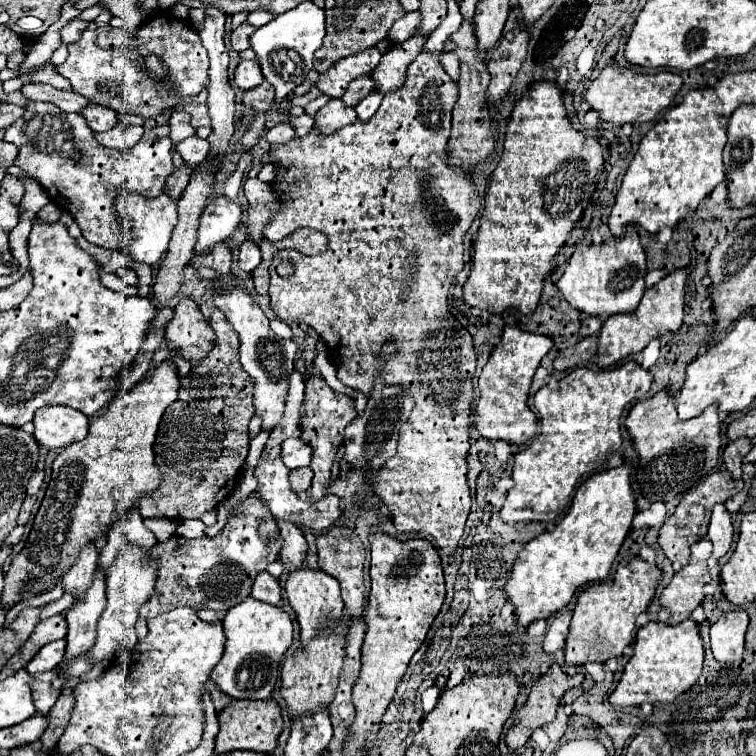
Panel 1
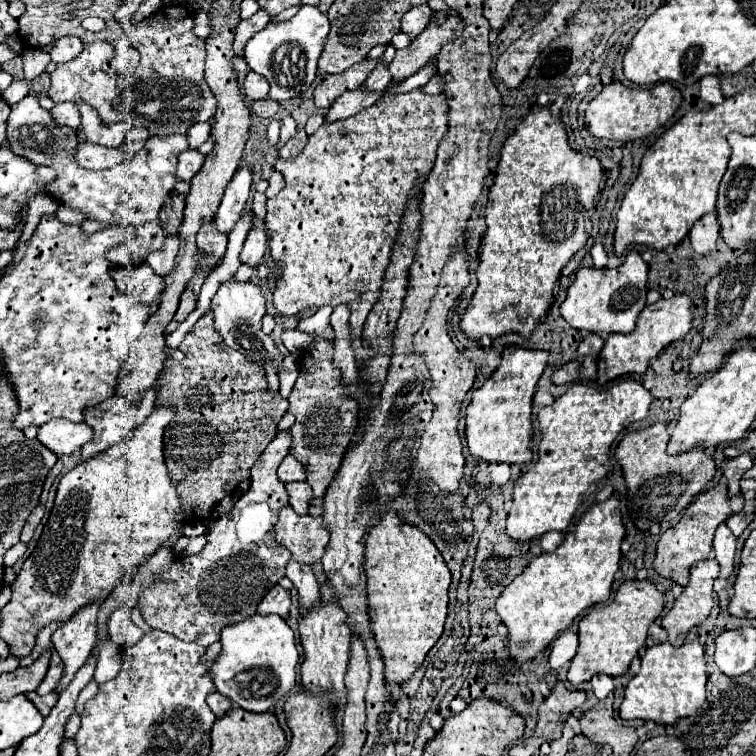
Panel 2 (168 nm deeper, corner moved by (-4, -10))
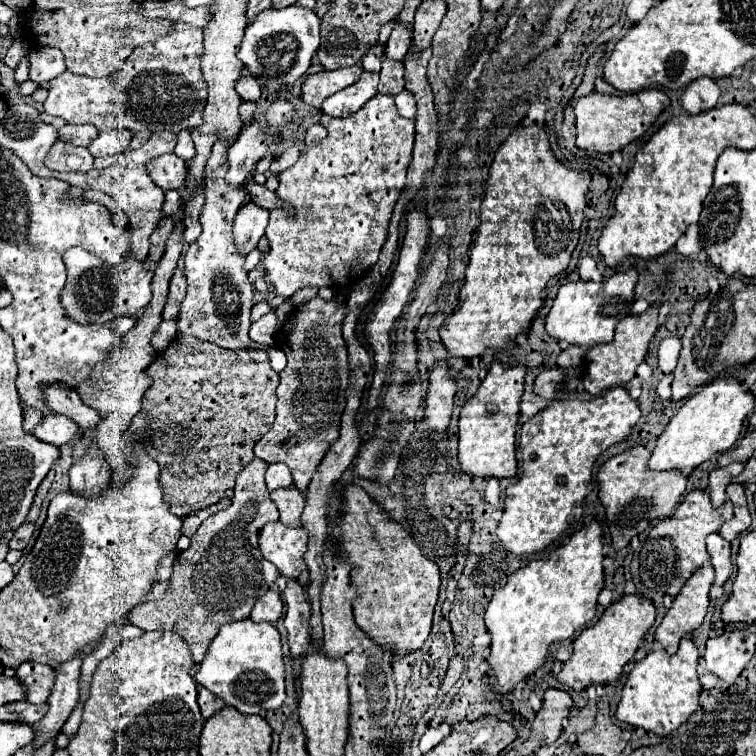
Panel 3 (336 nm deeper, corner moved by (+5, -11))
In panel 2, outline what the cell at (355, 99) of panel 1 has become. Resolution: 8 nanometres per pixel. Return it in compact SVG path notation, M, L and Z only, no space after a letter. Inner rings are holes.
M380 63L380 65L372 71L372 75L364 81L362 89L364 89L364 91L380 91L380 93L382 93L382 91L388 87L390 81L392 81L392 77L390 77L386 65Z

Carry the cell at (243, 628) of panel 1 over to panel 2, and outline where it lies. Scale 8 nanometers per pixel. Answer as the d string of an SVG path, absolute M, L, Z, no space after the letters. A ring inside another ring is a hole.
M252 615L236 625L228 625L220 635L222 653L218 655L212 671L212 681L218 693L232 699L234 705L262 713L270 711L276 701L280 701L292 687L296 679L298 649L296 639L288 623L278 615Z

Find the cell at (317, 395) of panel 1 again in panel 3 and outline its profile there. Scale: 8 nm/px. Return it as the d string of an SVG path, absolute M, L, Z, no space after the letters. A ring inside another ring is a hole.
M315 296L313 300L297 306L291 316L283 322L277 334L277 348L287 354L287 366L279 372L281 382L277 386L277 416L269 432L255 444L255 458L265 460L267 464L285 462L291 468L293 482L299 490L307 490L313 472L317 470L319 462L327 454L329 446L339 438L339 422L345 410L345 390L349 386L349 360L347 360L347 346L341 336L341 324L345 320L347 306L337 304L335 298L323 300Z

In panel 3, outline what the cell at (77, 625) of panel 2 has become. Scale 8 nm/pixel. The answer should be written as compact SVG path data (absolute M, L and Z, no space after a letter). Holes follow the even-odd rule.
M71 658L65 664L61 664L55 686L47 700L49 712L35 726L35 738L33 738L35 746L43 746L47 740L55 740L63 724L67 722L69 714L73 712L79 700L79 686L77 686L79 670L81 670L81 658Z

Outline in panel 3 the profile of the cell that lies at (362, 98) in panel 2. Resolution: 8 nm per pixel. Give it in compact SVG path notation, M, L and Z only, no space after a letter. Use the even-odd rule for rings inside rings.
M363 72L353 86L347 86L345 90L329 96L323 102L323 112L337 118L345 118L357 112L367 100L371 100L377 94L377 84L379 84L379 74Z

